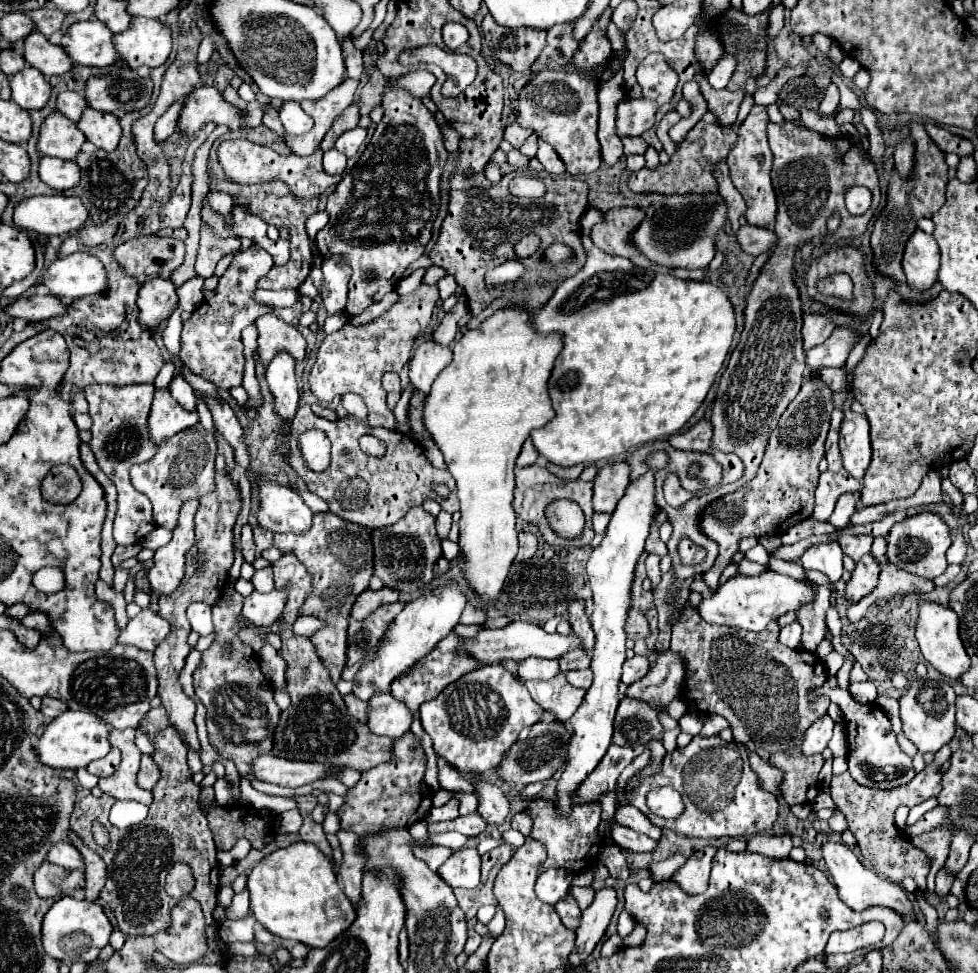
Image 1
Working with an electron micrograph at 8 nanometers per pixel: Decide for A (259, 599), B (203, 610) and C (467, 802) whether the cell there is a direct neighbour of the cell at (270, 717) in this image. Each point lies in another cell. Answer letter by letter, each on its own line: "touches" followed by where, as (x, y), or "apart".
A: touches (241, 605)
B: touches (212, 618)
C: apart

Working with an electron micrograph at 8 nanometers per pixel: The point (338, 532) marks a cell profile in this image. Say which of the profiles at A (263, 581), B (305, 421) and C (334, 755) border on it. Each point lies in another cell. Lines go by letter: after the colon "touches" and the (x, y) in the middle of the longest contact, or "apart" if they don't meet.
A: apart
B: touches (347, 520)
C: touches (321, 660)

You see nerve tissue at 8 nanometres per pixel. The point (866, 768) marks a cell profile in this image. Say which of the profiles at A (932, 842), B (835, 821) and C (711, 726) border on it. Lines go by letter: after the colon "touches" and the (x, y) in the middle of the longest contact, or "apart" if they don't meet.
A: apart
B: apart
C: apart

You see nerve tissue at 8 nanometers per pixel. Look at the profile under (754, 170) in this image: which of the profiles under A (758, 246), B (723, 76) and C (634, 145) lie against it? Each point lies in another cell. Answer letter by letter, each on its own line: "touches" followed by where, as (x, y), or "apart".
A: touches (759, 226)
B: apart
C: apart

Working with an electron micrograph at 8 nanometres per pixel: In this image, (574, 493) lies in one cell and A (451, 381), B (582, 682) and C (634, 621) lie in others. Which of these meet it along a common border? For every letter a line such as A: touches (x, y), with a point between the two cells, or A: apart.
A: touches (512, 492)
B: apart
C: apart

